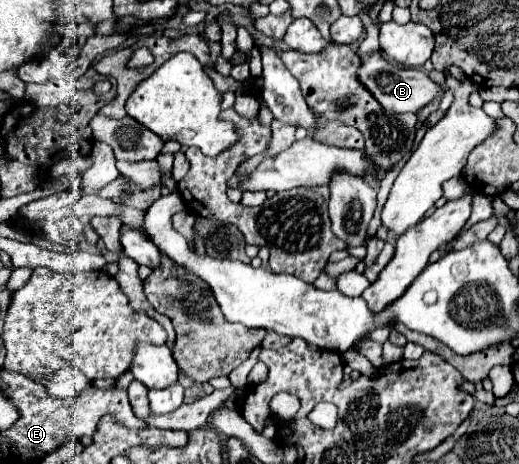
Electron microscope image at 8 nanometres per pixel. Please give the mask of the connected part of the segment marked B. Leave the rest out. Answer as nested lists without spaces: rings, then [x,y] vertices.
[[[367,17],[365,21],[365,41],[359,45],[357,55],[361,55],[361,71],[357,73],[361,83],[365,83],[365,87],[373,93],[373,97],[381,103],[381,107],[385,111],[391,113],[417,113],[419,109],[423,109],[425,105],[429,105],[433,99],[441,97],[445,93],[445,85],[439,85],[435,81],[429,79],[429,75],[421,69],[405,69],[405,67],[397,67],[385,59],[379,57],[379,43],[377,43],[377,35],[379,35],[379,27],[371,23],[371,19]]]

